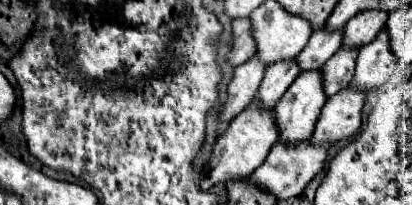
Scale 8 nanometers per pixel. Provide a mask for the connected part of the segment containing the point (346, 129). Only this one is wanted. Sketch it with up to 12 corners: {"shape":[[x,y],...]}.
{"shape":[[344,87],[322,109],[312,141],[356,133],[364,99]]}

